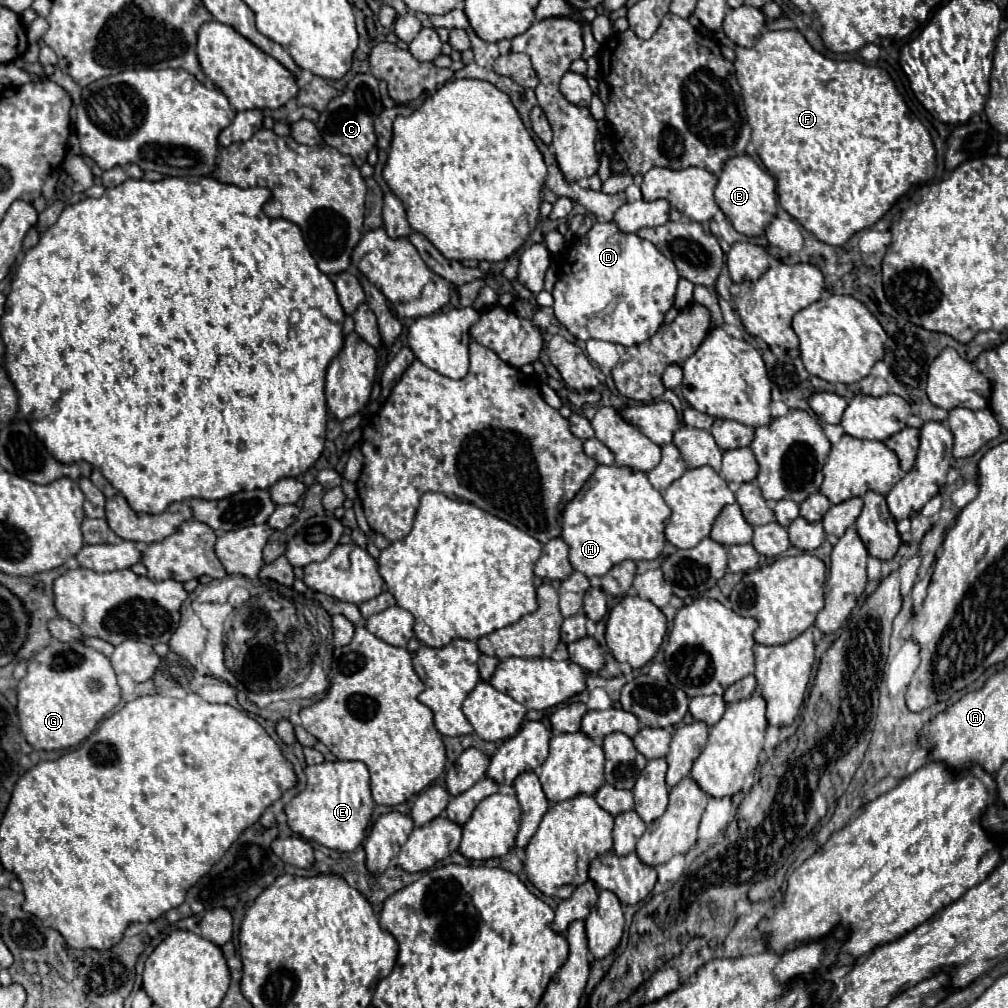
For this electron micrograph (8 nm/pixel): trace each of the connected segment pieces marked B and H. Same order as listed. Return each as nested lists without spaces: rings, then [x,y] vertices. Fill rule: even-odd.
[[[747,154],[735,156],[723,164],[719,174],[719,182],[715,188],[715,202],[723,210],[723,214],[731,220],[733,228],[749,238],[763,236],[769,222],[777,216],[777,192],[775,192],[775,178],[761,170]]]
[[[597,466],[589,482],[563,510],[563,534],[569,544],[569,562],[587,578],[605,576],[615,564],[623,560],[655,560],[661,556],[665,538],[665,524],[671,516],[659,490],[651,486],[645,472],[631,472],[629,468]]]

